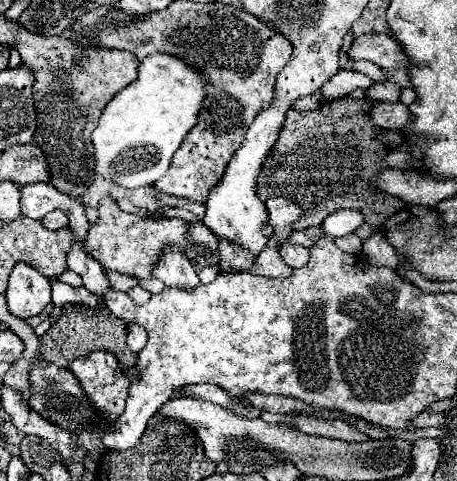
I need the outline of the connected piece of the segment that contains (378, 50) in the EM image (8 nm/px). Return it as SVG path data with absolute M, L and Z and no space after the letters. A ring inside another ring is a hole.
M386 34L360 36L348 50L348 56L354 60L370 60L382 70L408 70L412 62L404 56L404 48Z

